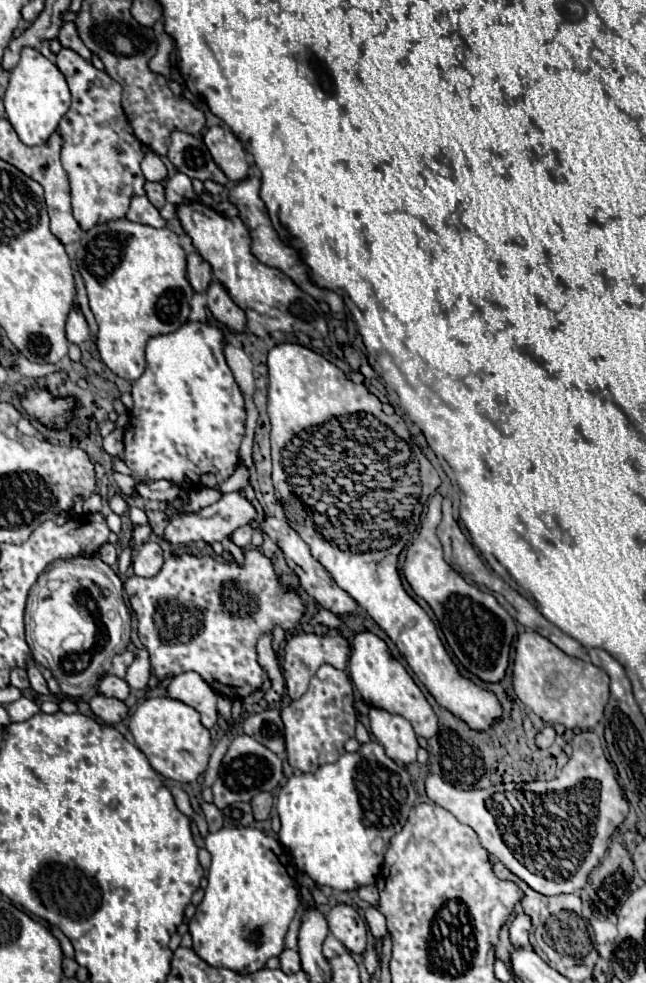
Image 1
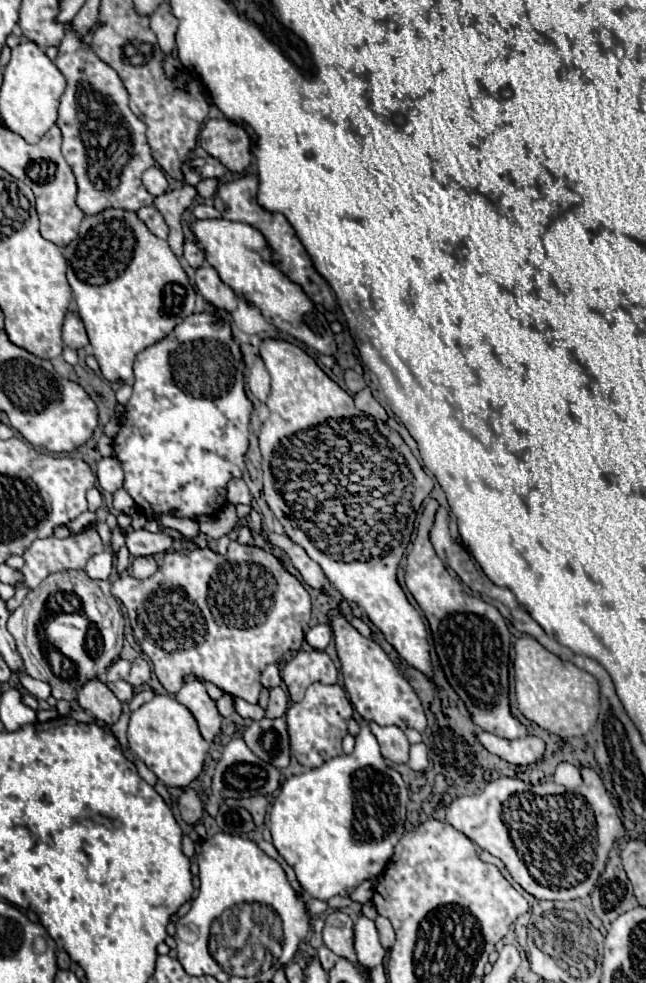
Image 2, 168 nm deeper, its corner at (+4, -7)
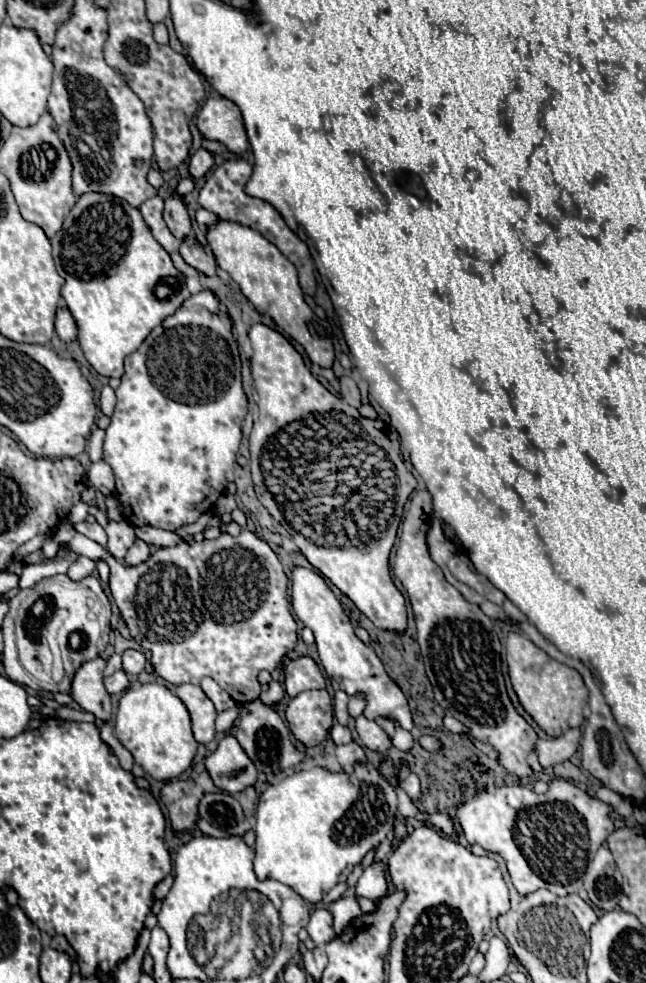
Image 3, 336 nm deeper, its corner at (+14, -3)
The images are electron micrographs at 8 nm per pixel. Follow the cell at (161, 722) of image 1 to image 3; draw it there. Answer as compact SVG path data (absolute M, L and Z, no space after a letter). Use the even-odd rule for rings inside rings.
M140 684L124 692L114 720L114 734L120 744L130 750L144 772L154 780L178 778L184 770L190 768L198 748L198 742L190 730L190 716L186 706L162 684Z

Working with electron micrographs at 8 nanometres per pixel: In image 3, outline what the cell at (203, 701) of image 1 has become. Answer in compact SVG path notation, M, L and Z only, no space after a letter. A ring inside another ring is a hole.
M180 684L176 688L176 696L184 702L184 706L190 712L194 738L200 744L208 744L216 736L216 730L214 730L214 720L216 720L214 704L208 700L208 696L202 692L202 688L194 686L194 684Z

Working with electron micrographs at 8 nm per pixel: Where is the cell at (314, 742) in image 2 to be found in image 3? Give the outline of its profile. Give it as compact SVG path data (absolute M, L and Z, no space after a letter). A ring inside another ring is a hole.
M306 690L292 698L286 706L286 722L294 738L306 748L322 744L334 724L328 690Z

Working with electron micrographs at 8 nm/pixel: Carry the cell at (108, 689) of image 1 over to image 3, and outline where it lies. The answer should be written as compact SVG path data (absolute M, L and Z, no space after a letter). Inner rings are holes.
M118 670L112 676L104 678L104 684L110 694L122 694L130 686L130 676L124 670Z

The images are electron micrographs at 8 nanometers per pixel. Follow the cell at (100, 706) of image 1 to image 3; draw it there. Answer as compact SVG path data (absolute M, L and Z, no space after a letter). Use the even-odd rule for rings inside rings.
M102 658L84 662L72 680L70 696L78 702L86 712L94 714L100 720L112 720L112 702L110 694L102 682L102 670L106 662Z

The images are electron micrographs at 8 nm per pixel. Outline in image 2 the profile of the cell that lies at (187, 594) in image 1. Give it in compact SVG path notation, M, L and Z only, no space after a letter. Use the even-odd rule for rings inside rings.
M230 542L224 556L210 548L186 552L168 550L160 568L150 578L138 580L132 576L118 576L112 582L112 594L128 610L134 638L142 652L152 660L160 684L170 694L176 694L184 684L184 676L192 674L202 682L216 684L230 696L258 704L262 670L268 662L276 664L286 652L300 650L310 622L310 594L304 590L300 580L292 576L274 554L258 546L242 546L238 542Z

